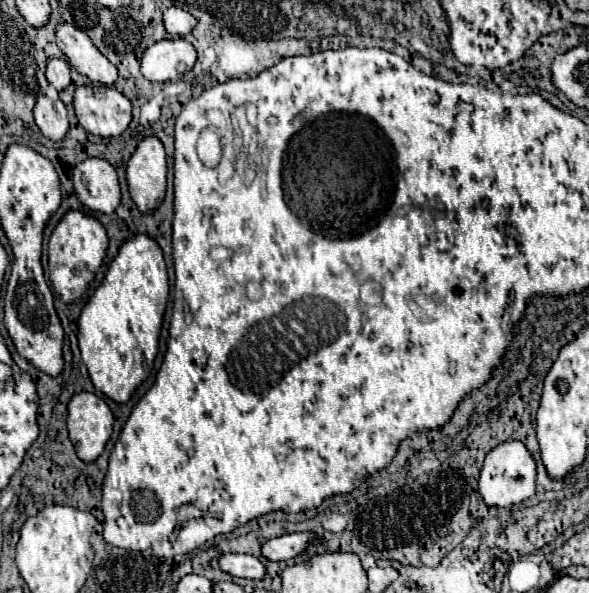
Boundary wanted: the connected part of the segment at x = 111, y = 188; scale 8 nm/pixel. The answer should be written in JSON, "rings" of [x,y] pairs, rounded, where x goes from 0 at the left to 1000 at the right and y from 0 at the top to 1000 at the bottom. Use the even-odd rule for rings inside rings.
{"rings":[[[148,266],[124,283],[124,314],[151,354],[192,361],[205,341],[195,283],[175,266]]]}

